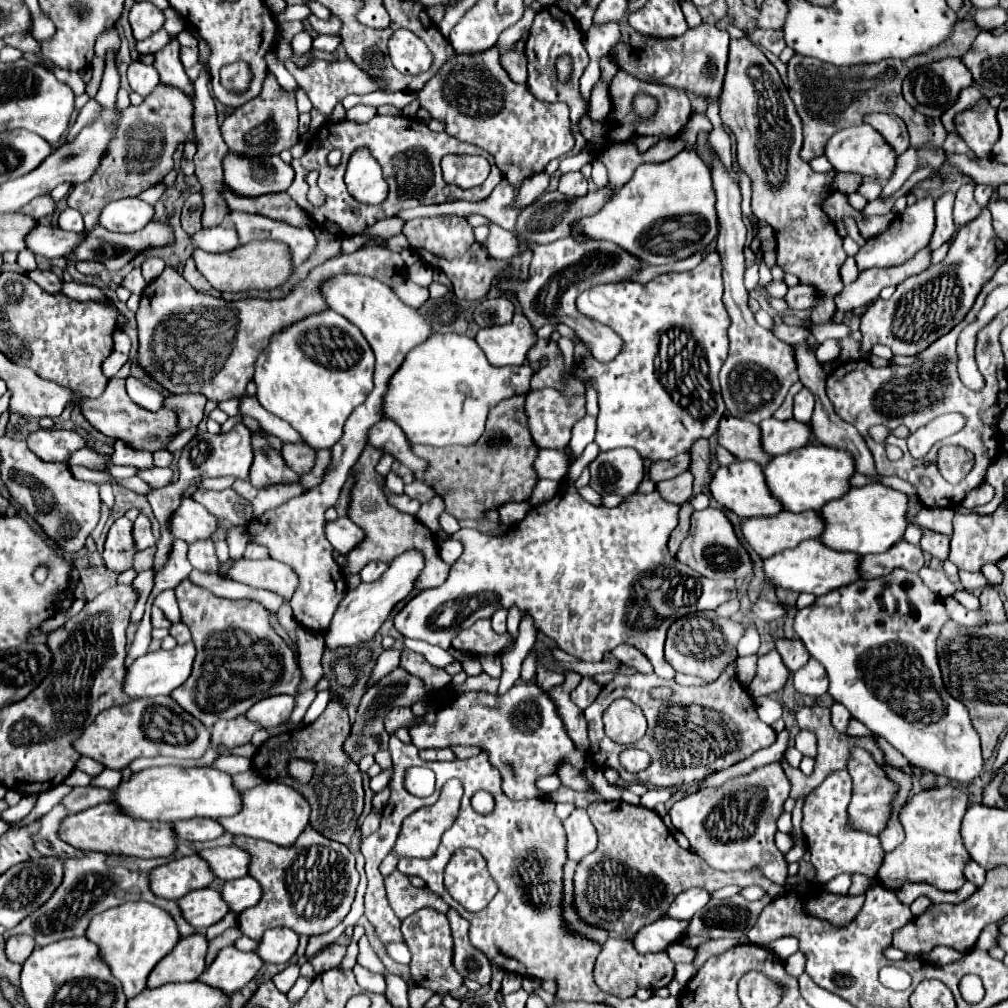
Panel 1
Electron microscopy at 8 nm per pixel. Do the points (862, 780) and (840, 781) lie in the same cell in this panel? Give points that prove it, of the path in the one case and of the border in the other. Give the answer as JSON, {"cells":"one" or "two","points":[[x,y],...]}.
{"cells":"two","points":[[847,770],[853,785],[850,806],[847,810],[851,826],[878,836]]}

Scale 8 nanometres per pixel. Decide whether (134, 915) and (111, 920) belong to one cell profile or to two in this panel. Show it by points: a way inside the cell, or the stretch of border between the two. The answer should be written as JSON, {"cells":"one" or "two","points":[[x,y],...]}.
{"cells":"one","points":[[123,925]]}

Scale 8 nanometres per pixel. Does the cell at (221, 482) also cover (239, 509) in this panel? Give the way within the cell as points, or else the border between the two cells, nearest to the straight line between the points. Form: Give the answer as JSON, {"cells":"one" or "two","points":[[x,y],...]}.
{"cells":"two","points":[[196,486],[197,488],[206,488],[211,490],[224,490],[227,488],[232,488]]}

